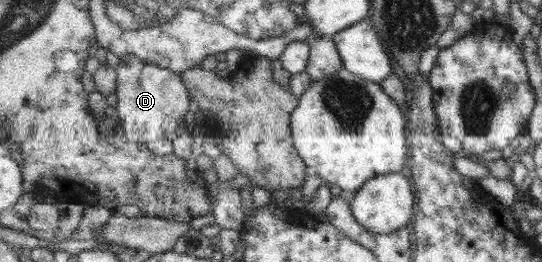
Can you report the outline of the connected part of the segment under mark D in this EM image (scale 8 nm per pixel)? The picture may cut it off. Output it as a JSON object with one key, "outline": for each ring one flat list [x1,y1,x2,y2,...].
{"outline":[[134,54,121,56,118,68,116,112,126,138,137,143,155,142,161,138,172,141,179,135,185,116,189,114,192,96,182,73,145,62]]}

